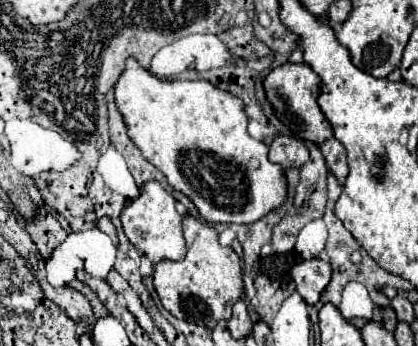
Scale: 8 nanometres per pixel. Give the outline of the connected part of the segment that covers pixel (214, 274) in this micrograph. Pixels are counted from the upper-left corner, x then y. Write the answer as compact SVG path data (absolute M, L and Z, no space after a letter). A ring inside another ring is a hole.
M184 214L182 230L186 238L186 256L180 262L162 260L154 264L154 288L162 306L178 320L192 324L210 324L232 316L232 306L244 292L240 258L230 246L218 242L218 232L192 214Z

